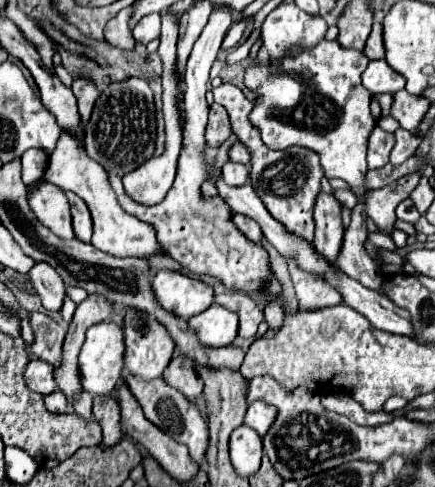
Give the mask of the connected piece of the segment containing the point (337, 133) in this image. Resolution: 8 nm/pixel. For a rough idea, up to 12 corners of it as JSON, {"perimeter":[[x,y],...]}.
{"perimeter":[[337,41],[251,65],[273,151],[319,155],[363,199],[369,59]]}

